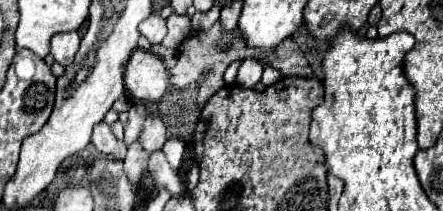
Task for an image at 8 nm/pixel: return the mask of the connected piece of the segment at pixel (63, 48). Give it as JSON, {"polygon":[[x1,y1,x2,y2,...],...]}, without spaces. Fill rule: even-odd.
{"polygon":[[77,31,57,33,57,35,51,37,51,55,63,67,73,63,77,49,79,49,79,35,77,35]]}

